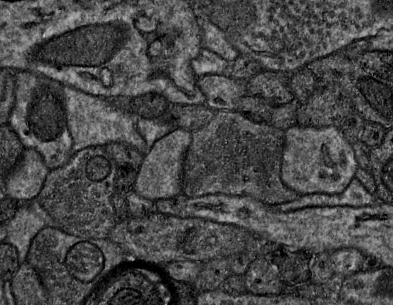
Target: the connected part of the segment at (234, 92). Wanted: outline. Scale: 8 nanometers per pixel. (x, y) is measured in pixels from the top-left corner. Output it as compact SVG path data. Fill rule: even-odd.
M227 73L221 75L204 75L197 78L197 85L206 97L205 104L215 112L235 110L237 102L247 94L244 82L233 79Z

